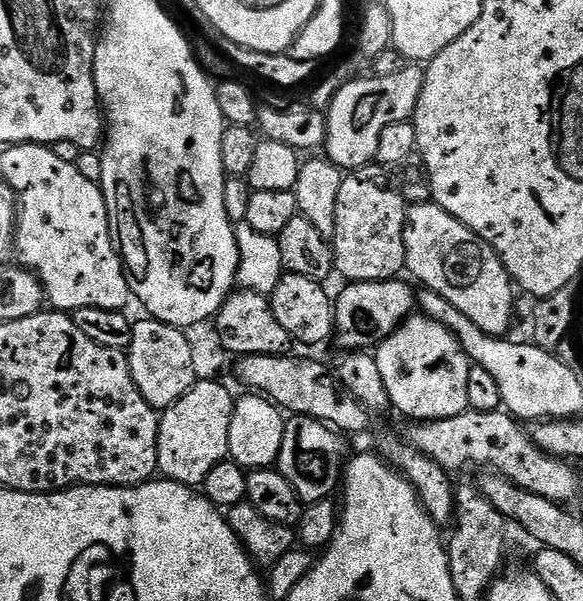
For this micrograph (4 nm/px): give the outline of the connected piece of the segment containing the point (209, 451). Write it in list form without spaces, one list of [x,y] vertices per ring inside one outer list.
[[[221,380],[197,381],[174,406],[160,415],[157,468],[168,481],[200,487],[207,472],[229,458],[234,401],[235,394]]]

